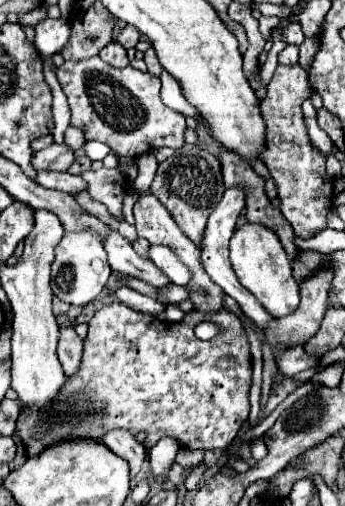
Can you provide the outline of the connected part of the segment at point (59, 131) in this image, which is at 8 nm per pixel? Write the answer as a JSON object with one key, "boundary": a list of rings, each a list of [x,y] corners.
{"boundary":[[[45,60],[43,61],[43,74],[45,81],[51,88],[53,96],[52,114],[56,124],[53,132],[51,133],[54,138],[54,142],[62,144],[64,142],[63,137],[65,130],[70,125],[71,111],[67,102],[67,97],[57,80],[56,74]]]}

